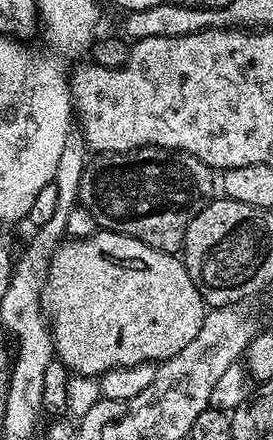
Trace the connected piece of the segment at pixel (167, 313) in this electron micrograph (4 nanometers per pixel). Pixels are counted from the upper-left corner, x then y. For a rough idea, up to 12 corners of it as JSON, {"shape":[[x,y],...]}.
{"shape":[[64,239],[42,286],[72,374],[161,363],[207,304],[182,258]]}

